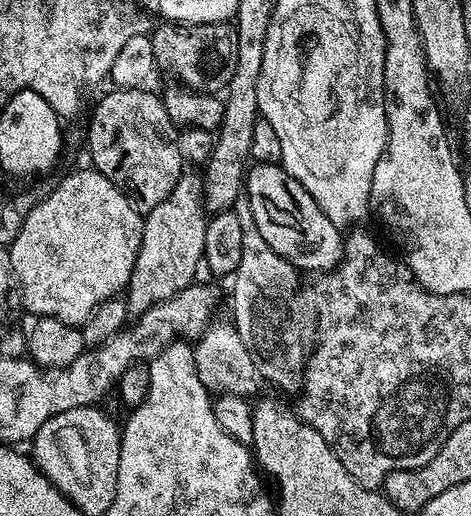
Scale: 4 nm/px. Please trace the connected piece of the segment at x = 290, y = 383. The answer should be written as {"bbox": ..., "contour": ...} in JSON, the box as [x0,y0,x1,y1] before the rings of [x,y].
{"bbox":[231,197,314,391],"contour":[[[247,197],[239,198],[234,209],[242,224],[242,260],[238,260],[238,268],[231,279],[231,321],[235,322],[238,328],[238,336],[242,336],[242,344],[246,344],[250,356],[254,356],[254,364],[261,379],[265,383],[273,382],[280,390],[295,391],[304,381],[304,366],[308,362],[308,355],[314,349],[314,318],[304,311],[304,306],[300,303],[301,271],[282,256],[278,256],[278,252],[274,252],[270,244],[266,244],[262,232],[258,232],[254,224],[254,212],[250,212]]]}

